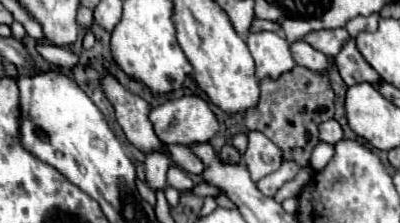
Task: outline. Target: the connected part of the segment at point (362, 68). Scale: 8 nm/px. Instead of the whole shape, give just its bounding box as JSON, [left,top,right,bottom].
[336,39,382,87]

